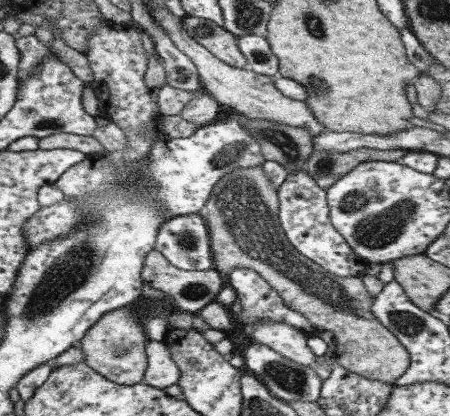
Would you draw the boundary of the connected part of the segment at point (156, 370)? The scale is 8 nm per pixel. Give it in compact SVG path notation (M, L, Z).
M149 340L146 346L148 366L143 382L149 386L164 389L171 384L177 384L181 372L171 358L170 348L163 341Z

